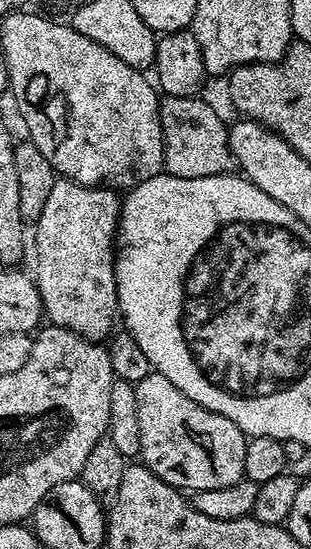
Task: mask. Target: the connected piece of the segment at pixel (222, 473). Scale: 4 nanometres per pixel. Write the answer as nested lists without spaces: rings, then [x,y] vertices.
[[[150,370],[149,375],[143,377],[143,381],[136,383],[135,401],[139,401],[139,434],[143,436],[139,459],[152,475],[157,475],[185,493],[227,489],[227,485],[235,485],[243,478],[247,436],[239,429],[239,425],[227,421],[227,417],[211,409],[203,409],[203,405],[191,401],[187,393],[175,389],[175,385],[167,381],[167,377],[154,370]]]

